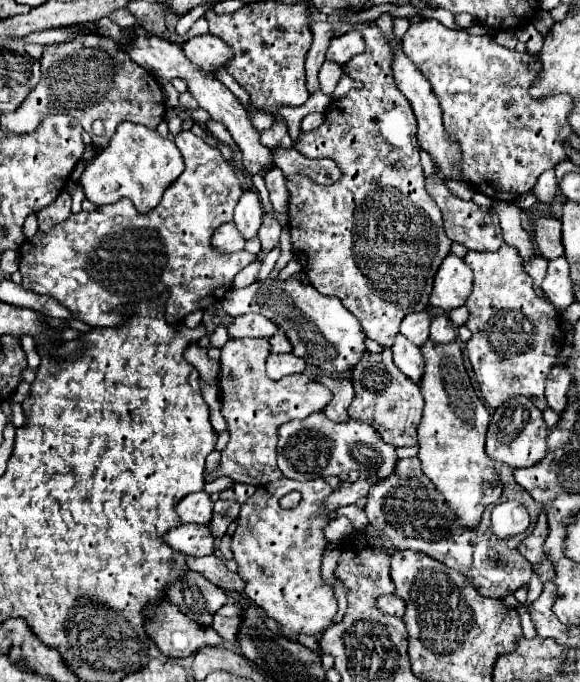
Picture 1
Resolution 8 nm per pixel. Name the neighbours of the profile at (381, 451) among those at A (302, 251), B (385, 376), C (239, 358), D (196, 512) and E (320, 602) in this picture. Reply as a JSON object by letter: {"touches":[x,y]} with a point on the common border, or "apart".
{"A":"apart","B":{"touches":[375,430]},"C":{"touches":[278,437]},"D":"apart","E":{"touches":[304,480]}}

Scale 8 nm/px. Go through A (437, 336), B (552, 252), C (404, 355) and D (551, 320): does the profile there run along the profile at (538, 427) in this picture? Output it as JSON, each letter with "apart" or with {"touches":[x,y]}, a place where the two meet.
{"A":"apart","B":"apart","C":"apart","D":{"touches":[518,396]}}

